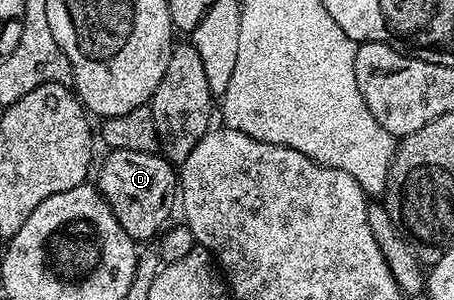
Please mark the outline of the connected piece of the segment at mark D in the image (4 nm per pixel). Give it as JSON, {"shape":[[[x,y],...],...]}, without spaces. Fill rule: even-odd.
{"shape":[[[120,149],[110,150],[99,171],[97,188],[103,198],[109,203],[111,210],[117,215],[117,221],[121,227],[136,242],[152,237],[156,238],[160,231],[166,226],[165,221],[169,217],[173,205],[173,197],[177,195],[177,173],[174,166],[167,159],[157,153],[139,151],[121,151]]]}

